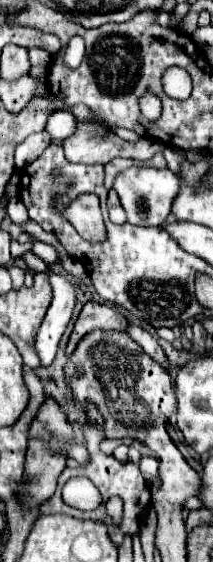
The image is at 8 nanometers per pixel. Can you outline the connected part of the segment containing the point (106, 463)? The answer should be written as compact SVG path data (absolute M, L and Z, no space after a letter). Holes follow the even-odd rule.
M91 406L91 410L87 410L87 414L93 416L93 418L89 418L89 422L85 424L89 462L87 462L87 464L81 464L79 468L65 468L65 472L59 476L59 484L57 484L55 494L53 494L47 502L43 502L43 506L39 506L39 514L59 514L59 512L65 512L65 514L75 516L75 512L79 512L79 510L75 510L73 506L69 506L69 504L63 502L63 498L61 498L61 488L63 488L63 484L65 484L71 476L87 476L87 478L97 486L97 490L101 492L103 504L101 504L99 508L91 510L91 512L81 512L85 520L99 520L99 522L111 526L111 520L109 520L107 514L105 514L105 500L107 500L109 496L119 496L119 498L123 498L123 504L125 504L123 524L121 524L119 530L115 530L113 526L109 528L109 536L111 536L113 544L119 546L119 544L123 542L123 536L131 536L131 538L133 538L133 536L139 534L139 518L143 518L143 514L145 514L145 510L147 510L147 506L149 506L149 502L151 502L151 490L149 490L149 484L145 482L145 478L141 476L139 466L135 466L135 464L131 464L131 462L119 462L119 460L115 460L113 456L107 456L107 454L103 454L103 452L99 450L99 442L103 440L103 436L101 436L101 434L103 434L103 432L101 432L103 420L101 420L101 416L97 414L97 410L95 410L93 406ZM93 434L97 434L97 438L95 438Z

